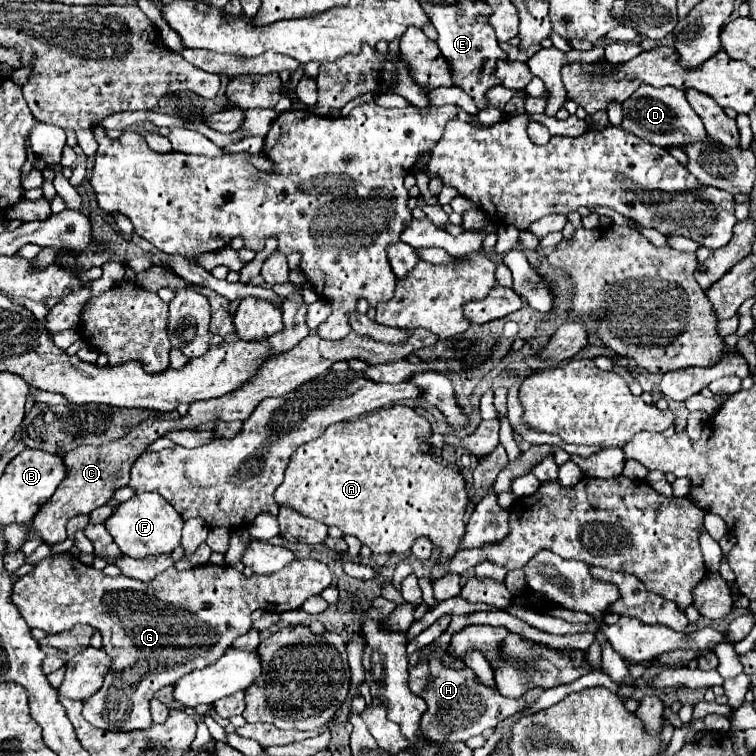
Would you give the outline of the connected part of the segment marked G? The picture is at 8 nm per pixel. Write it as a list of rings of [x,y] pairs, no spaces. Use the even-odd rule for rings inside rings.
[[[63,553],[45,557],[33,567],[33,571],[17,579],[13,585],[11,599],[31,629],[43,629],[45,633],[61,633],[77,623],[85,623],[101,633],[103,647],[107,655],[113,657],[113,665],[105,675],[103,687],[85,701],[83,717],[97,729],[137,731],[149,729],[149,725],[153,725],[149,701],[153,699],[155,691],[165,685],[173,685],[179,677],[195,669],[213,665],[239,635],[245,635],[253,627],[251,613],[255,609],[271,613],[299,609],[309,597],[319,595],[323,589],[327,589],[331,585],[331,579],[331,571],[325,563],[317,559],[293,559],[285,569],[271,575],[245,577],[229,565],[207,563],[187,571],[177,571],[175,567],[169,567],[169,571],[163,571],[151,581],[143,583],[125,575],[109,577],[95,567],[79,563],[77,557]],[[175,639],[191,639],[191,659],[179,661],[179,655],[183,655],[183,647],[179,647]]]

